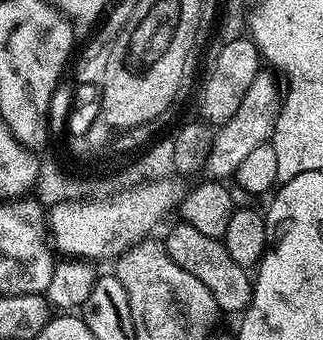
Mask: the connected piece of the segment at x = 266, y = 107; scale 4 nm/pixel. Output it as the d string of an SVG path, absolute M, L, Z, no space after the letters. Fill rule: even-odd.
M258 73L255 81L251 81L251 86L247 89L247 94L243 96L243 101L240 103L239 109L235 109L233 116L230 119L224 120L216 128L213 136L213 144L211 145L211 153L207 157L203 168L204 174L209 174L206 176L210 180L232 180L236 176L239 164L252 151L259 149L259 145L263 145L272 140L277 114L281 111L279 83L272 74L269 74L270 76L265 74ZM276 82L278 83L278 87Z

